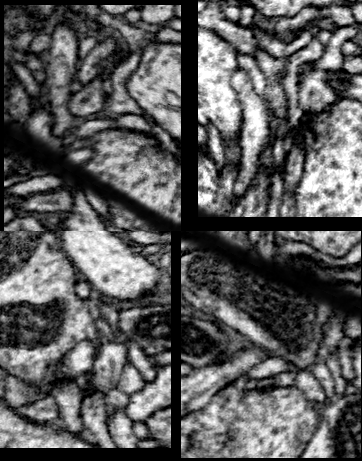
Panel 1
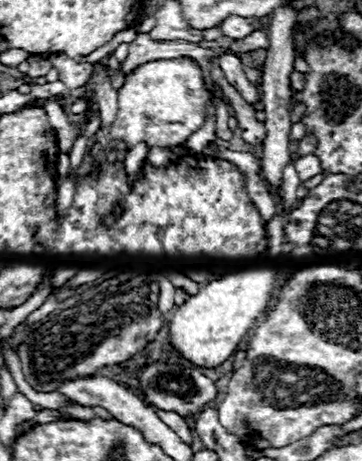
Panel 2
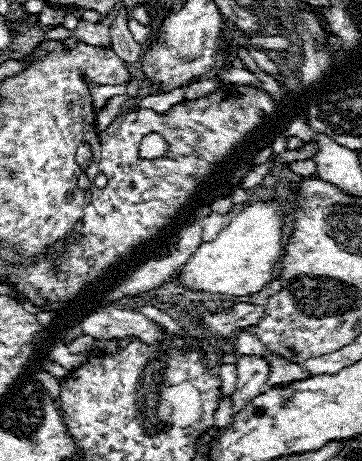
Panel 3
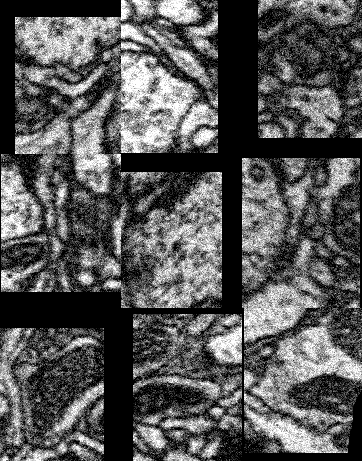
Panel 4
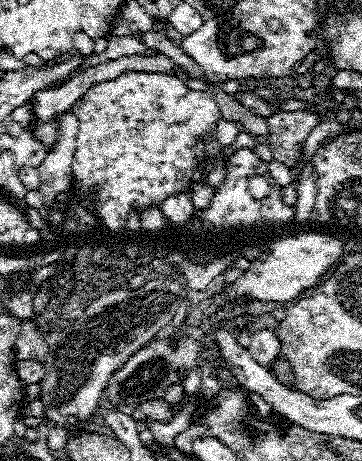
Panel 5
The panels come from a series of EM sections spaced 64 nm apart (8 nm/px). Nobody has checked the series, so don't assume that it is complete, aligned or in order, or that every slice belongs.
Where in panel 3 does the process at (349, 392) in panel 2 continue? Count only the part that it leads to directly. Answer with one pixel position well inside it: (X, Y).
(343, 254)

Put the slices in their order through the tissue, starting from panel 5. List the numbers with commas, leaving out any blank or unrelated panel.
5, 4, 1, 2, 3

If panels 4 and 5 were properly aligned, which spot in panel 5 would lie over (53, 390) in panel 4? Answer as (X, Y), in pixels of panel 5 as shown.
(79, 353)

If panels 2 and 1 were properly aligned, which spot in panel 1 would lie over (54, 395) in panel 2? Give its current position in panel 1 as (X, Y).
(286, 358)

